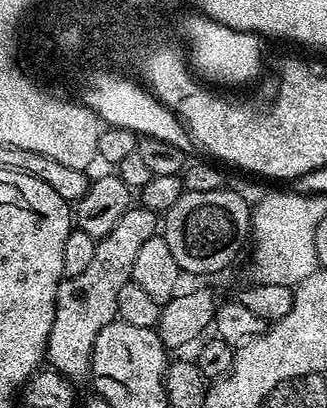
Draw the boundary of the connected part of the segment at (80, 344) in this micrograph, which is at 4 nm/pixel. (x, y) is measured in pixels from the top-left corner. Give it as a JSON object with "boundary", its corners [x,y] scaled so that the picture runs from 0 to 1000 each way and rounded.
{"boundary":[[[431,505],[398,507],[343,566],[300,591],[281,645],[248,672],[193,684],[177,699],[171,770],[147,819],[138,868],[162,909],[187,912],[217,936],[239,936],[248,922],[275,922],[275,880],[281,848],[294,848],[294,819],[306,819],[318,799],[352,792],[367,711],[401,694],[398,664],[404,642],[416,642],[416,620],[437,608],[440,593],[453,593],[453,583],[477,576],[486,559],[486,522]]]}

